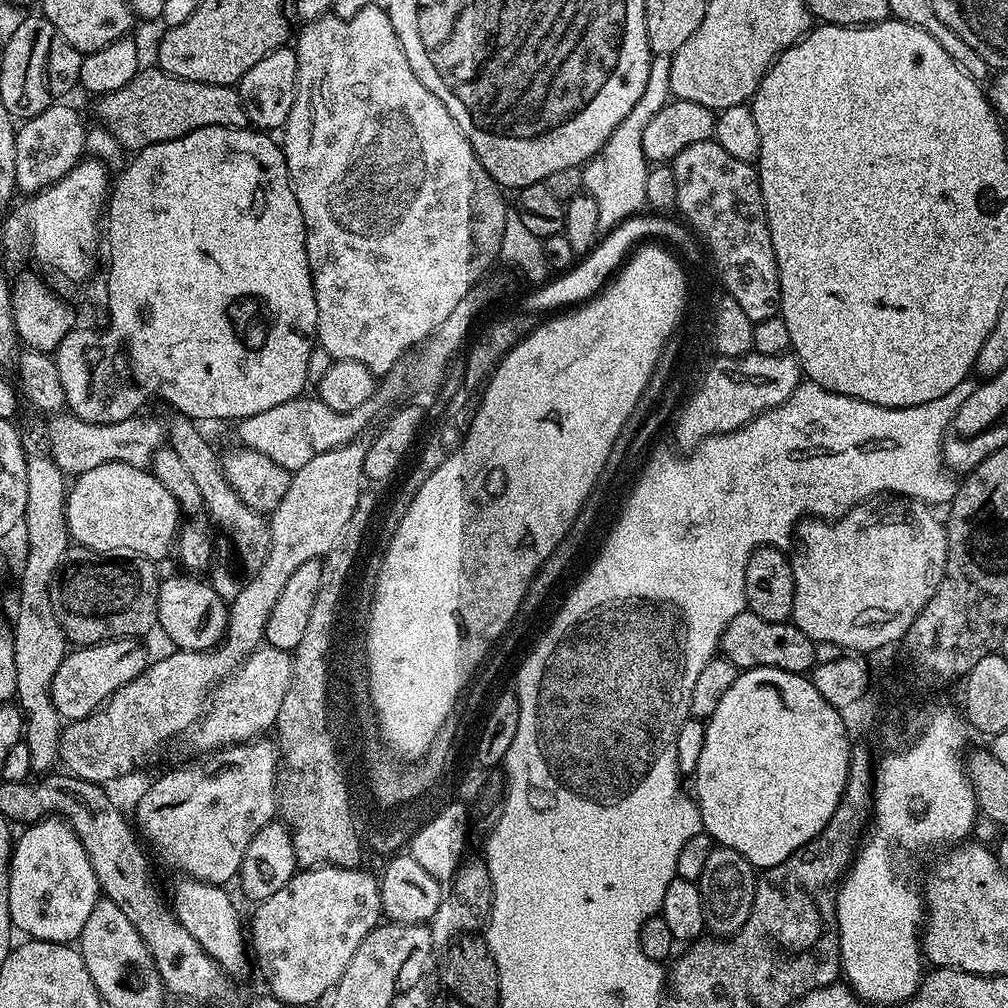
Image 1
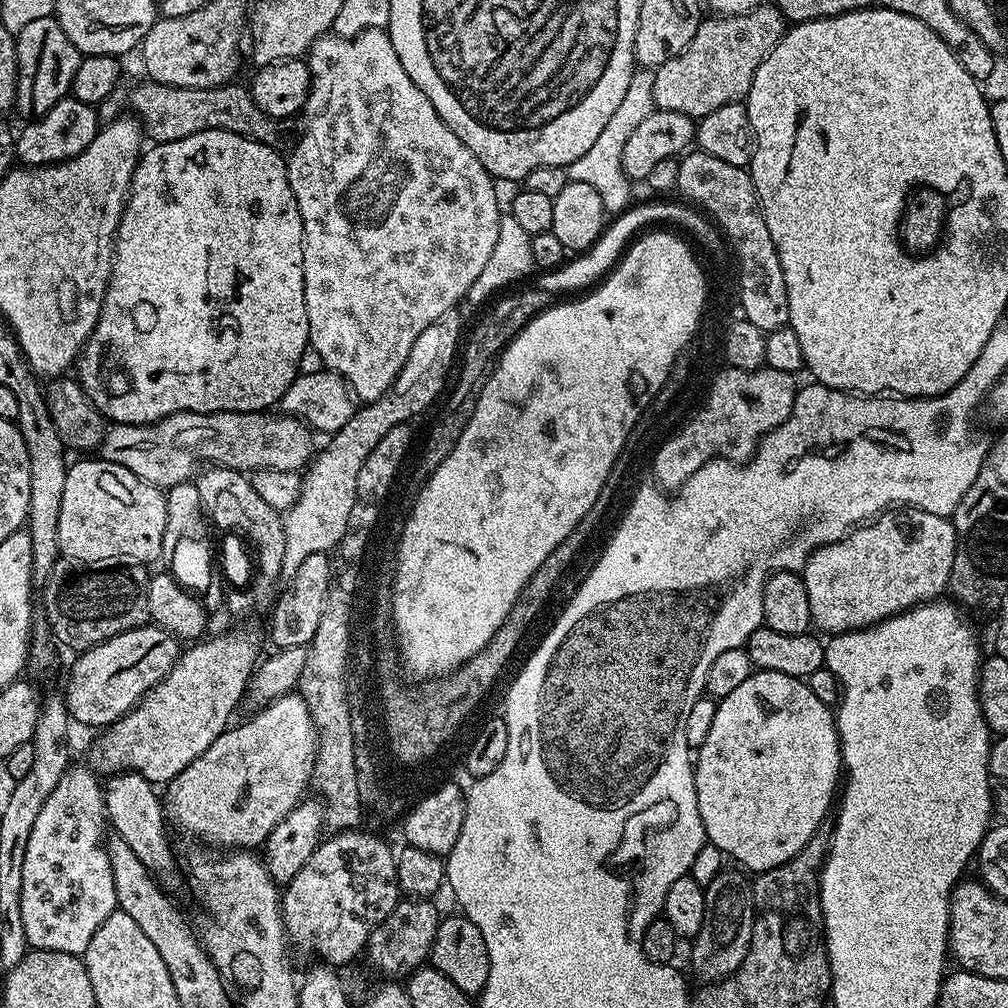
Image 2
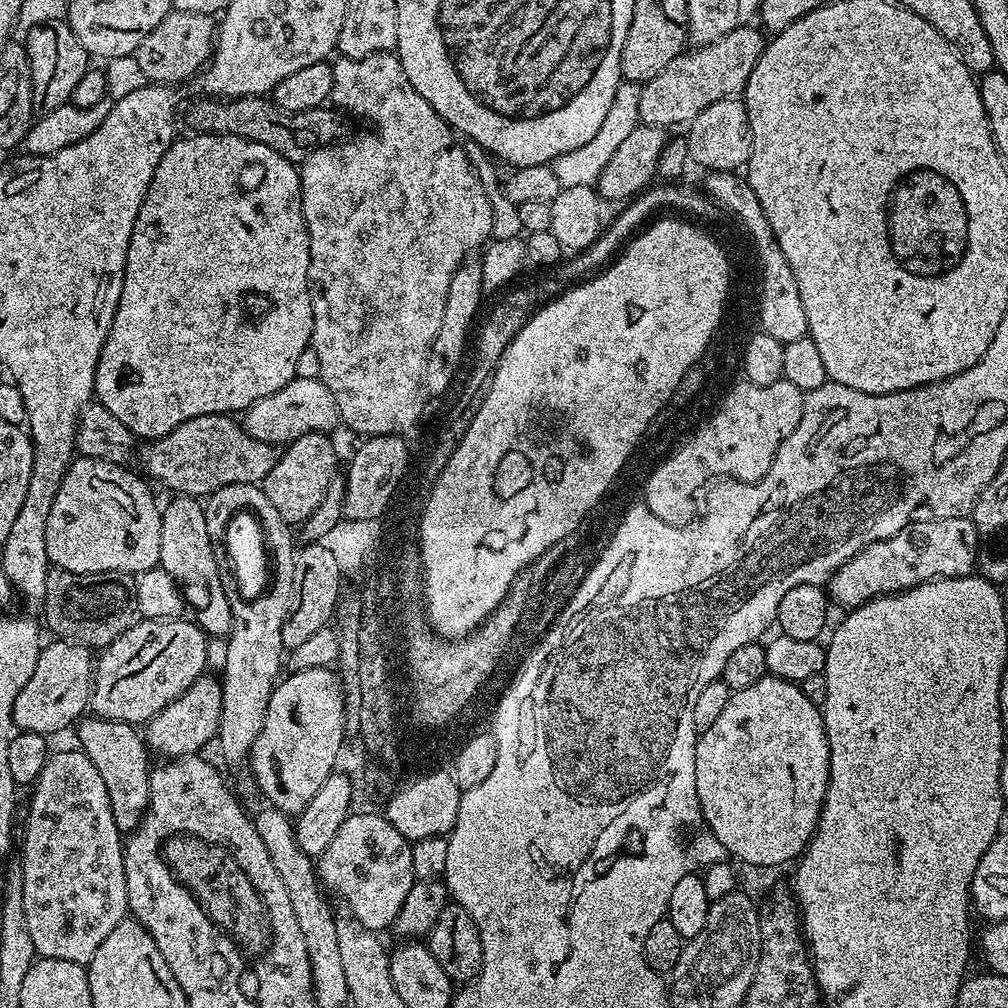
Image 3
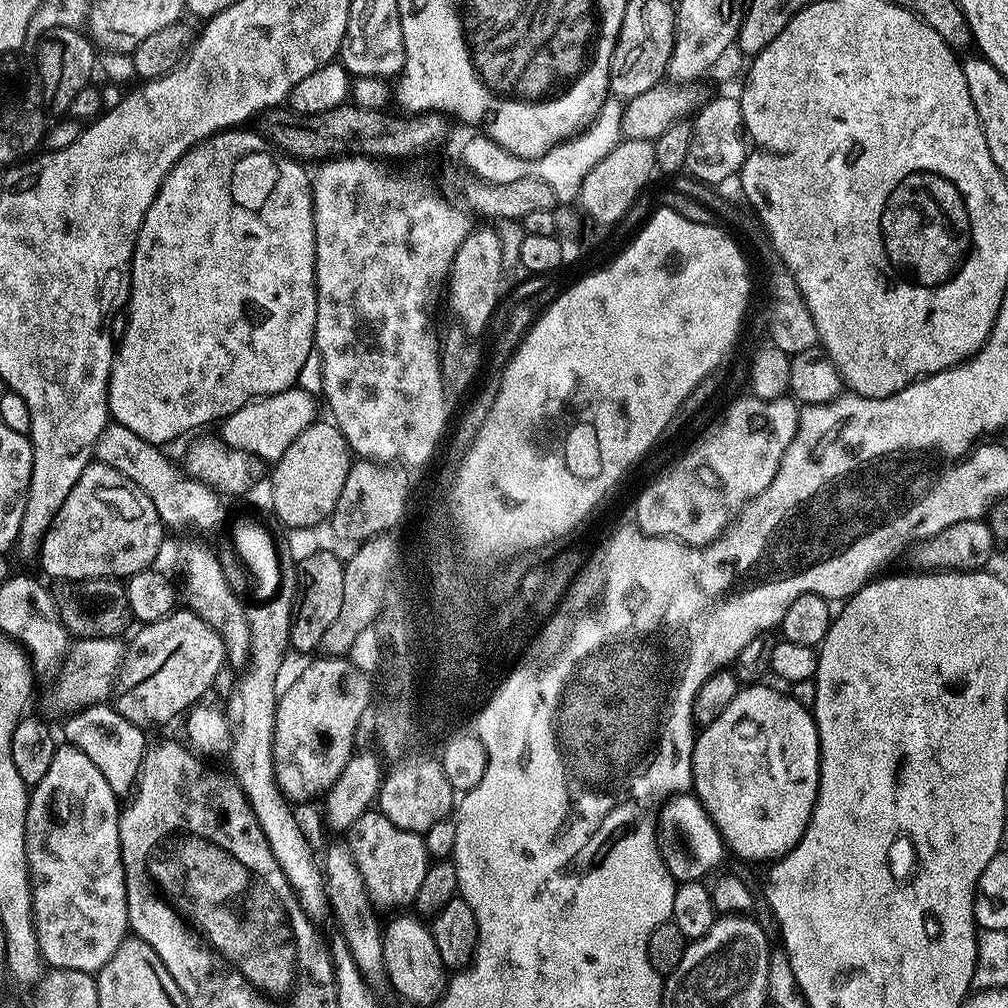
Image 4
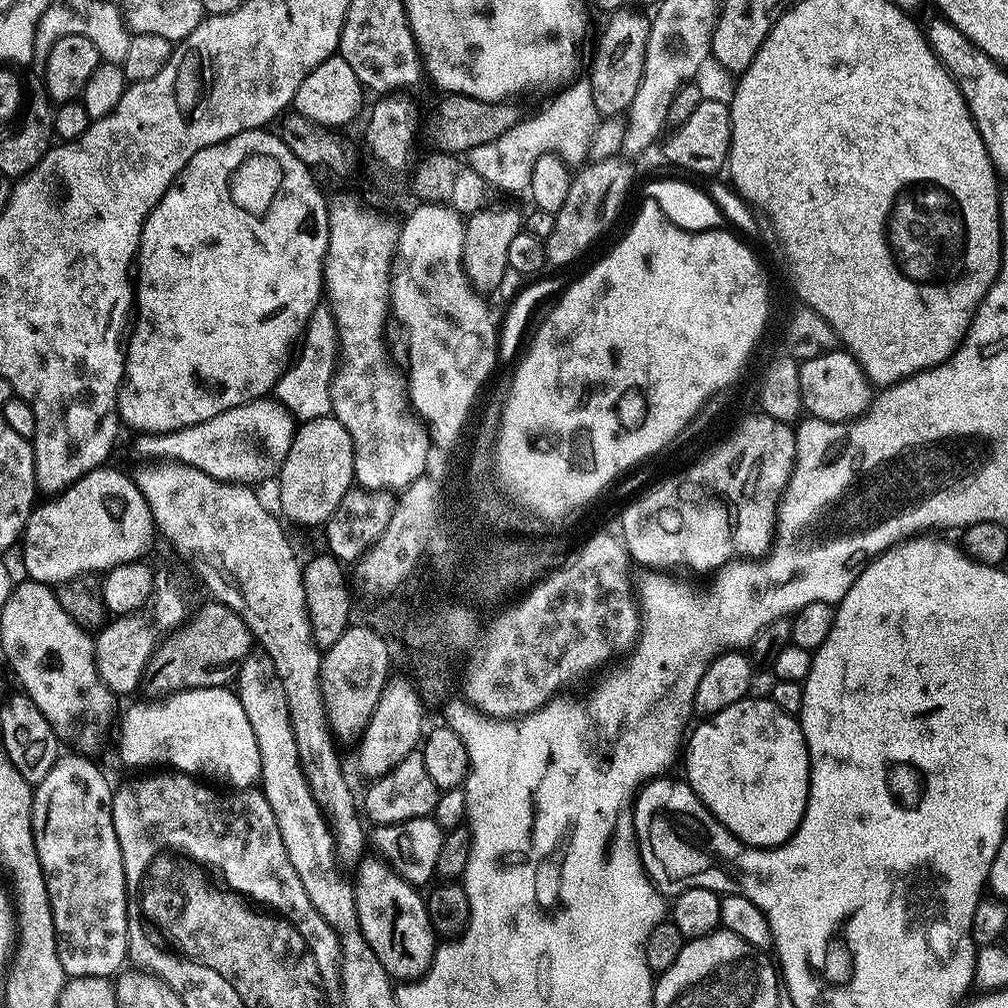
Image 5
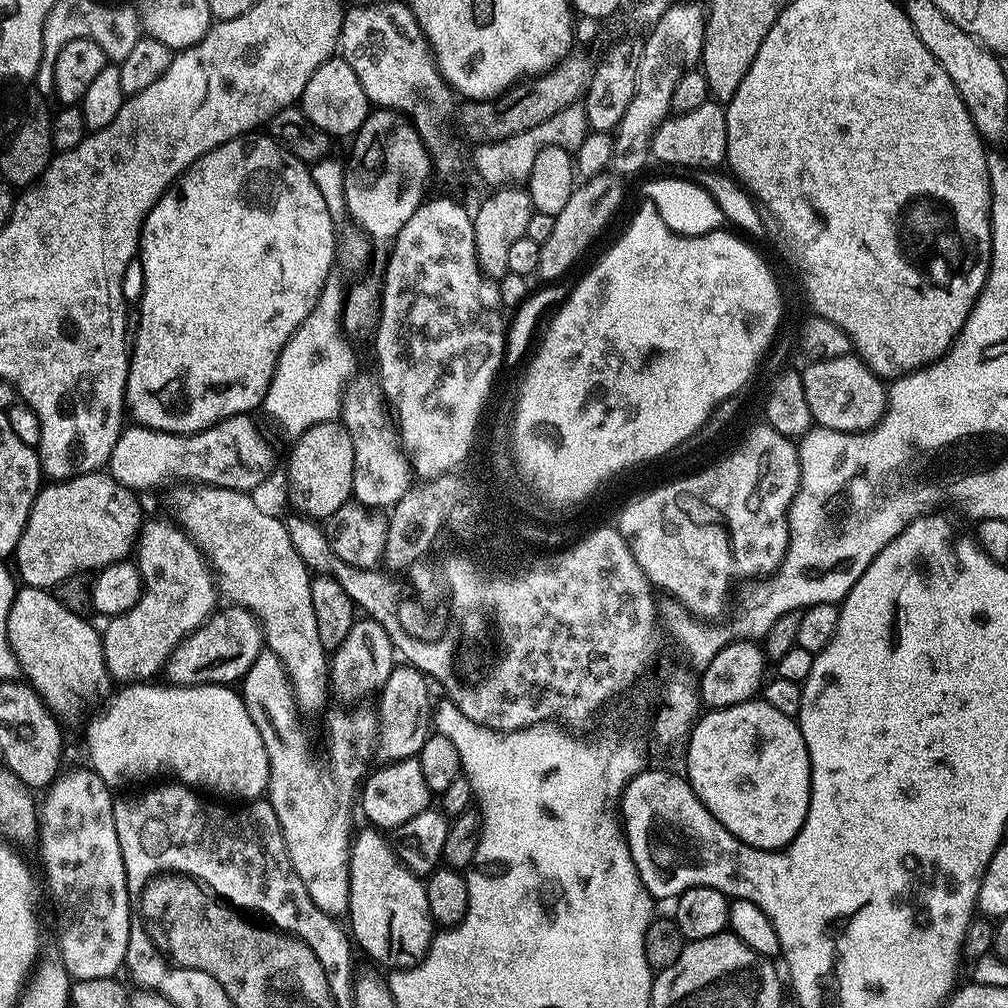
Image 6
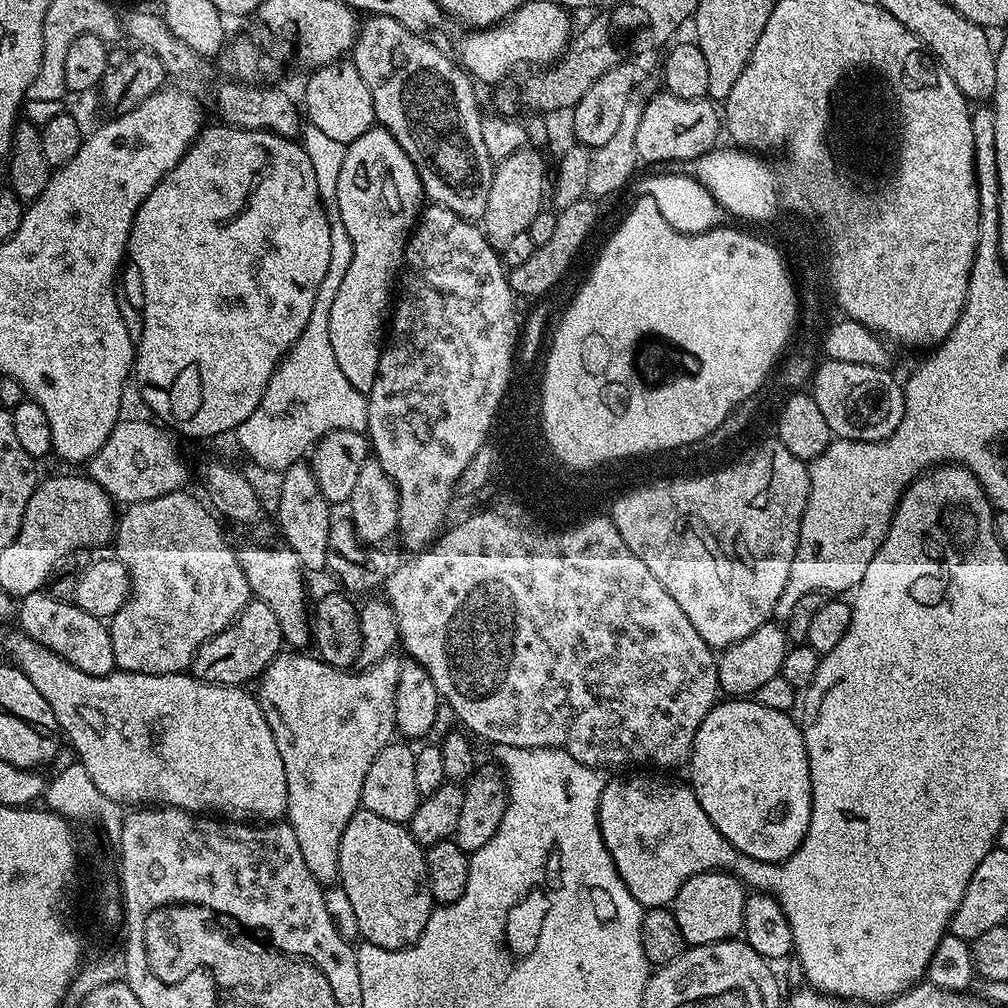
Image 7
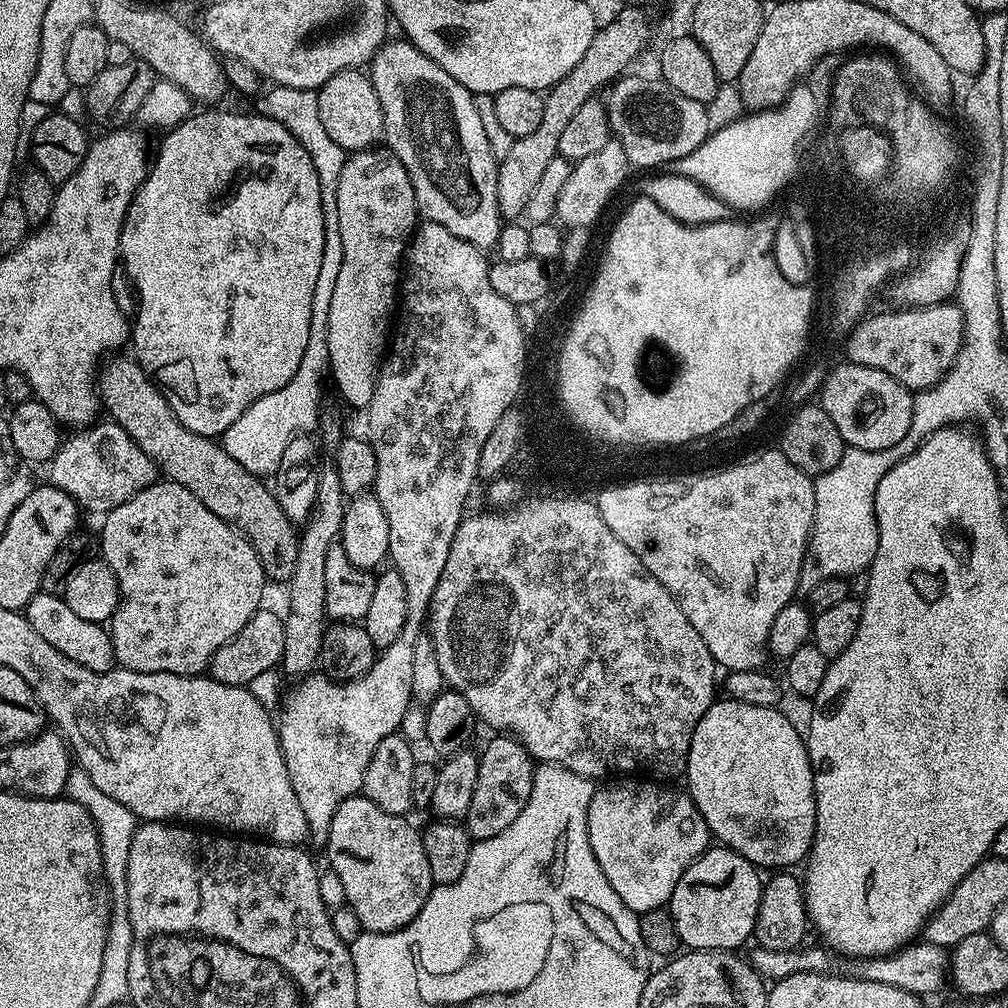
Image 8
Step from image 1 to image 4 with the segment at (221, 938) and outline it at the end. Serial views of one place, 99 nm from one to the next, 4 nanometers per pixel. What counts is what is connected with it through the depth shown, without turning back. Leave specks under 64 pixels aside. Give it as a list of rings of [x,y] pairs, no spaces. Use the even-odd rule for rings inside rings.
[[[101,702],[89,704],[85,708],[73,711],[72,716],[64,724],[64,736],[71,747],[82,750],[98,770],[102,770],[102,778],[110,782],[110,790],[118,798],[124,798],[135,789],[136,777],[140,775],[142,758],[146,747],[145,729],[139,724],[122,718],[122,714],[116,712],[111,703]]]

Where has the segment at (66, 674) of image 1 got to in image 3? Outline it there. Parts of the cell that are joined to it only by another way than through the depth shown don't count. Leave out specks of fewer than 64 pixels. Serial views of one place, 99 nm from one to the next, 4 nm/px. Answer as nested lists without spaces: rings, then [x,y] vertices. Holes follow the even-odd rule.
[[[188,618],[141,619],[99,653],[92,677],[91,711],[104,720],[147,725],[197,678],[205,675],[208,639],[199,624]]]

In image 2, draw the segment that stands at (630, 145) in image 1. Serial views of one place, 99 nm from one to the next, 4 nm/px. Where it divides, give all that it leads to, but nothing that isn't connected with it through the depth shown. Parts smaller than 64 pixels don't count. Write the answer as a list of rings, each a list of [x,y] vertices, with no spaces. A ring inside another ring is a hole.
[[[640,68],[633,72],[630,78],[630,87],[626,89],[622,103],[614,109],[614,114],[607,120],[602,134],[598,134],[597,140],[590,146],[590,150],[586,150],[586,154],[582,154],[582,158],[578,158],[573,164],[567,165],[569,181],[584,182],[598,190],[605,213],[622,213],[633,203],[632,188],[634,188],[634,184],[622,170],[622,150],[626,147],[630,133],[646,118],[650,118],[652,112],[657,111],[654,102],[655,77],[655,71],[650,68]]]

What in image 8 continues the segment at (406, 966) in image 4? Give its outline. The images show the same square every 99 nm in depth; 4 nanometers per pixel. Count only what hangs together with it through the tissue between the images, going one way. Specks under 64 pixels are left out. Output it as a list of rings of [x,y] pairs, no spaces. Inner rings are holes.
[[[357,794],[346,798],[334,812],[334,822],[328,831],[328,860],[340,879],[340,888],[356,915],[359,926],[366,932],[393,932],[405,928],[422,910],[434,887],[430,874],[430,862],[426,862],[424,838],[419,831],[408,825],[409,821],[402,816],[386,814],[370,798]]]

